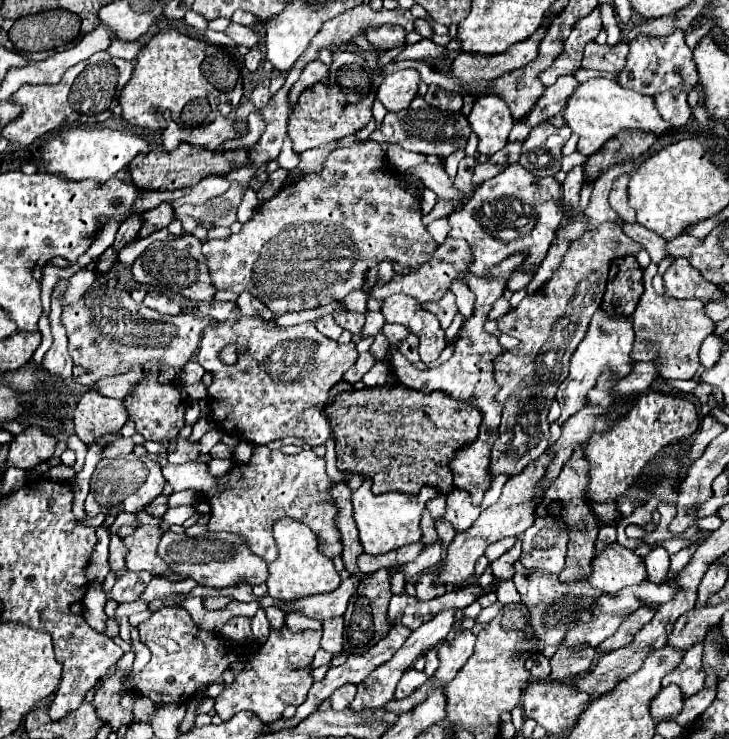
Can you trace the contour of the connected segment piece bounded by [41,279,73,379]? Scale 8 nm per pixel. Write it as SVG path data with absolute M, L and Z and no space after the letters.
M61 279L61 281L57 283L57 287L55 287L53 297L51 297L53 301L51 301L51 315L49 315L49 321L51 321L53 345L51 345L51 349L47 351L47 355L45 355L43 363L41 363L41 367L43 367L47 373L57 375L57 377L61 377L61 379L71 377L71 369L73 369L71 357L69 357L69 353L67 353L67 335L65 335L65 331L63 331L63 323L59 323L63 307L61 307L57 295L59 295L61 291L65 291L65 287L67 287L67 281Z

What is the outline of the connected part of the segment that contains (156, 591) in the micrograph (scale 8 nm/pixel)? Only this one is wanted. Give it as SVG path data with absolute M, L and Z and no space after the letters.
M151 579L145 593L141 595L141 599L145 599L145 601L163 599L163 597L173 595L173 593L187 593L187 591L191 591L195 587L199 587L199 583L195 579L187 579L183 583L163 583L163 579Z

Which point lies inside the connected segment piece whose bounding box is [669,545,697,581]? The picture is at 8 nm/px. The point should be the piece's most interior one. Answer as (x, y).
(679, 560)

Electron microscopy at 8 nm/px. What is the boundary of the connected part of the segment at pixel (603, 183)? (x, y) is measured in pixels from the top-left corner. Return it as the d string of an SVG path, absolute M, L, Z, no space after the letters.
M623 163L623 167L611 167L611 171L605 171L605 175L601 179L597 179L593 183L593 193L591 193L591 199L589 199L589 207L585 211L587 215L587 221L589 221L589 231L593 227L599 227L601 223L605 221L617 221L619 215L609 207L609 191L611 191L611 185L613 181L619 177L619 175L629 175L635 171L635 163Z

